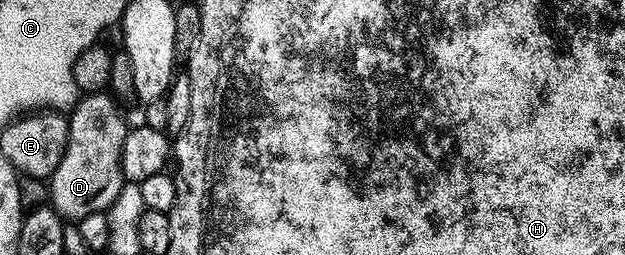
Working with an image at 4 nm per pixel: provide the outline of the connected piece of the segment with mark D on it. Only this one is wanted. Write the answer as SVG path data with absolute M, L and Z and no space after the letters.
M89 93L68 116L69 143L65 146L63 161L59 161L51 176L51 205L62 220L80 221L87 213L108 212L115 197L119 197L123 186L121 150L127 122L116 101L109 93Z

